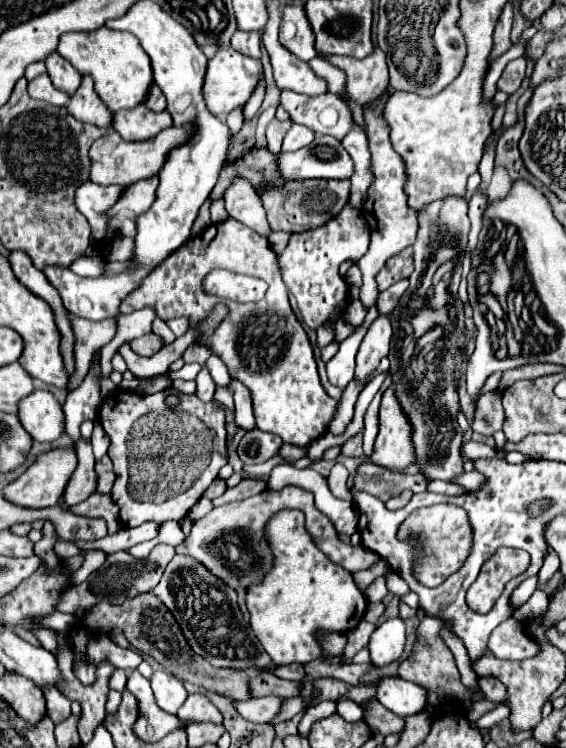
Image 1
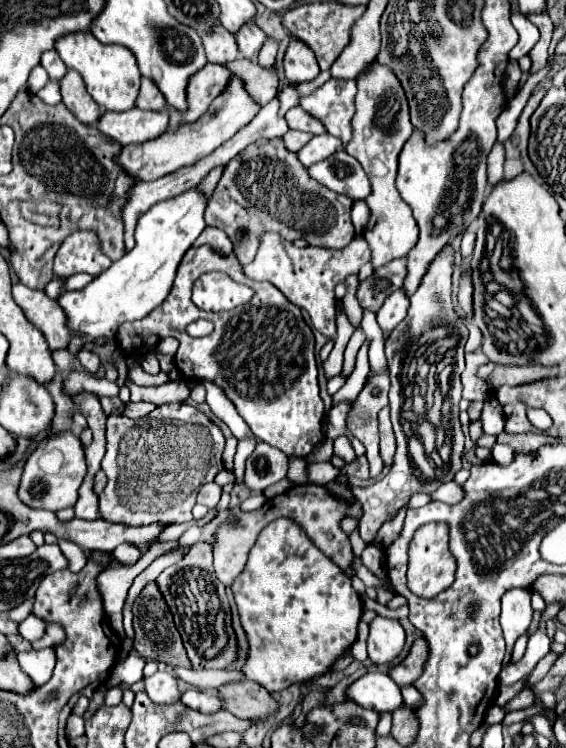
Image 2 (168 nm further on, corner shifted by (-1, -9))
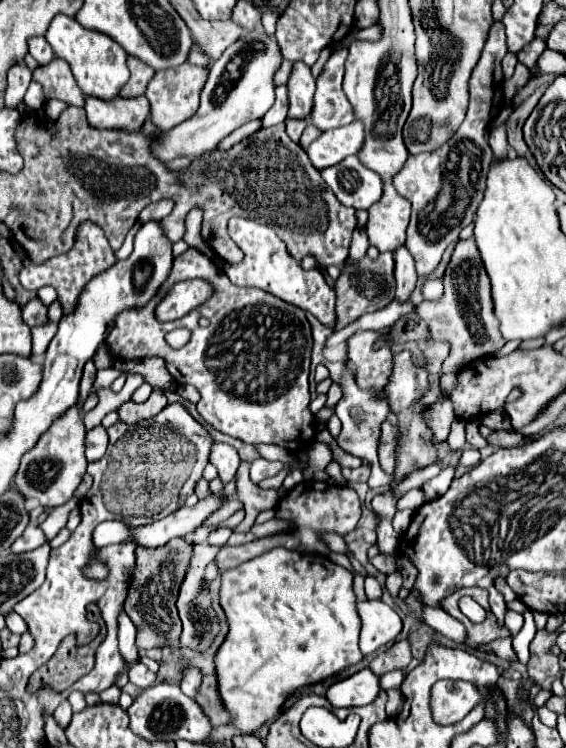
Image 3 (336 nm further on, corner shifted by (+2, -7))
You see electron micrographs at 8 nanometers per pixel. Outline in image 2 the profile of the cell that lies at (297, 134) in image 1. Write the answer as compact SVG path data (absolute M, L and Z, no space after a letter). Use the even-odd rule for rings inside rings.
M318 135L318 137L312 137L296 155L300 159L300 163L304 167L320 161L320 159L326 159L326 155L332 155L340 149L340 139L336 139L334 135Z

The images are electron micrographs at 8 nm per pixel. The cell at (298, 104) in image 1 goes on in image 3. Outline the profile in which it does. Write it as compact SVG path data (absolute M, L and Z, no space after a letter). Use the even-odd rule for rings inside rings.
M287 119L285 123L287 123L287 133L289 133L289 137L291 137L295 143L299 143L299 137L301 137L303 129L307 127L307 123L305 123L305 121L293 121L293 119Z

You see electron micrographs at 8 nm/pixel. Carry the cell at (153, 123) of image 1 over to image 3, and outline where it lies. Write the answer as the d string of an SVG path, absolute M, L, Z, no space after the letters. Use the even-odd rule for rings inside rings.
M143 95L133 99L115 97L113 101L87 97L85 111L89 125L97 129L141 131L145 119L149 119L149 101Z

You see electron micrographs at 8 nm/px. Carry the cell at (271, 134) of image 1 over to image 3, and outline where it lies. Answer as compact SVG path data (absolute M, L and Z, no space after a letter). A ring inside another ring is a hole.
M309 123L309 125L307 125L307 129L305 129L305 131L303 131L303 135L301 135L301 147L303 147L303 149L305 149L305 147L309 147L309 145L319 137L319 135L321 135L321 131L319 131L315 125L311 125L311 123Z

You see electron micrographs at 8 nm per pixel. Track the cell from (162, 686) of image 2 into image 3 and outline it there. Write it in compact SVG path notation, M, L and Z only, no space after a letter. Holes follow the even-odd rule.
M135 663L129 669L129 681L135 683L137 687L141 687L141 689L147 689L155 683L155 673L151 673L143 663Z

